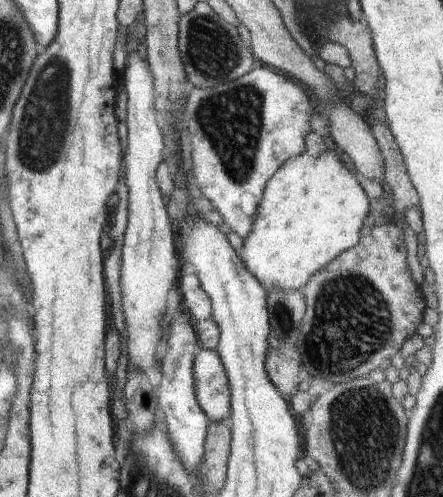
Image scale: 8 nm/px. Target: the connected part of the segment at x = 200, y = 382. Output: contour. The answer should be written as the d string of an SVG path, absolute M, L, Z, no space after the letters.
M202 350L194 358L196 400L212 422L228 422L230 417L230 384L216 351Z

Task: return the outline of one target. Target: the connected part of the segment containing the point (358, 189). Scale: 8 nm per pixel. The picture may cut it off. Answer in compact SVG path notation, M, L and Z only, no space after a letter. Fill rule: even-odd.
M339 149L320 152L320 156L305 153L291 157L266 184L252 232L239 256L267 290L301 290L328 262L356 247L370 204L352 164Z

